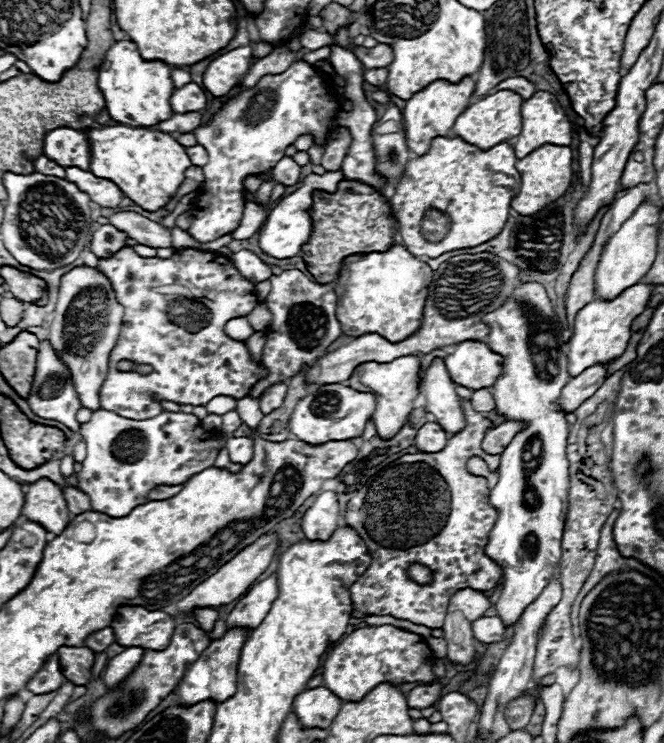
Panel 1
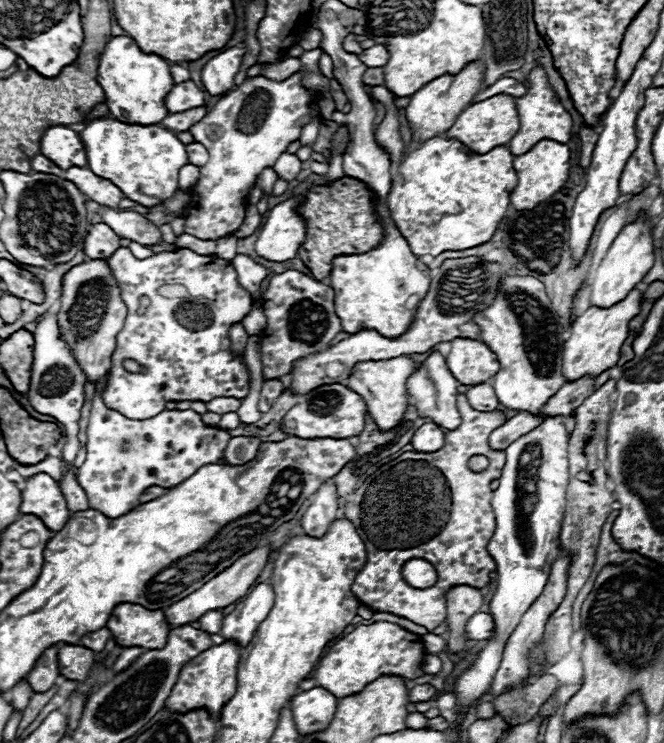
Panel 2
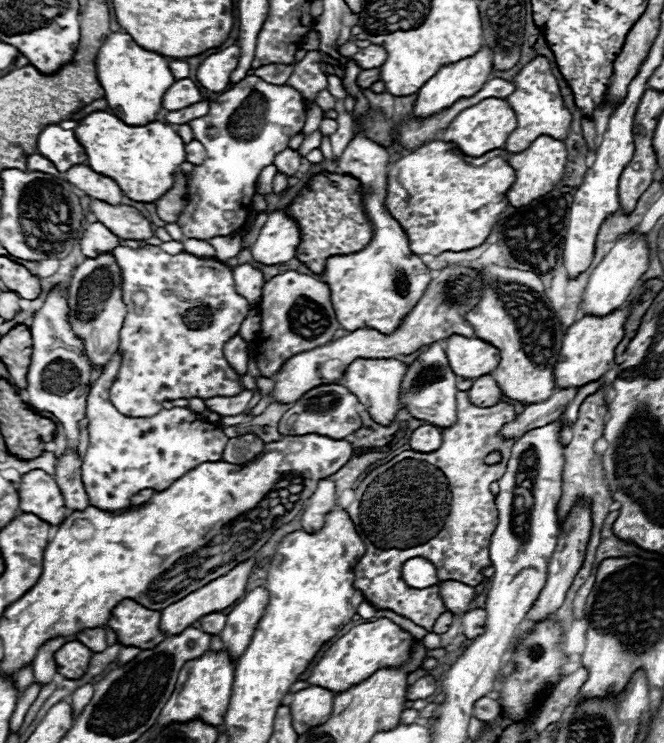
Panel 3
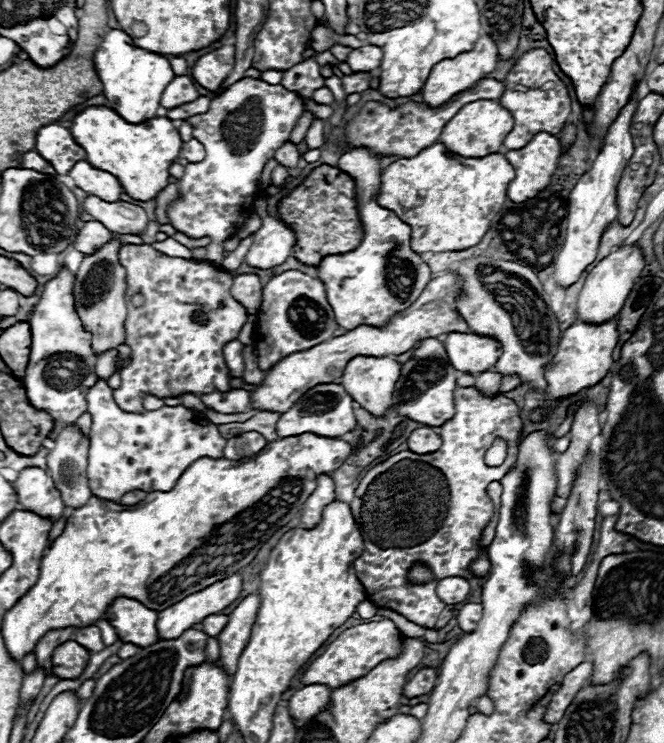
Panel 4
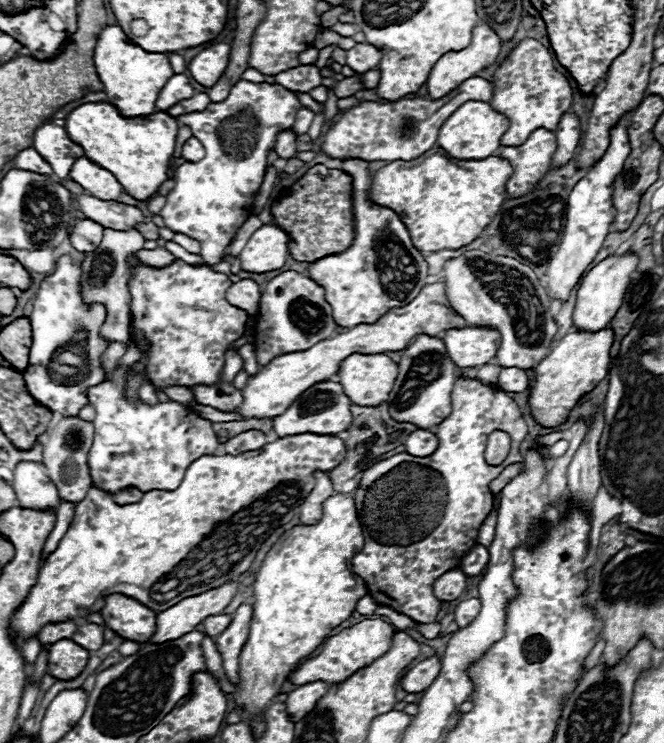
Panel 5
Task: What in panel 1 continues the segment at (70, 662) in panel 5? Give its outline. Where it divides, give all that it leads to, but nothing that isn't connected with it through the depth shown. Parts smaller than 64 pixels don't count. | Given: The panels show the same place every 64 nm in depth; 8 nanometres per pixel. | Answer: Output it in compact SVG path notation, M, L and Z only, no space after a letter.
M62 646L58 650L58 662L60 662L60 672L64 678L76 686L86 686L90 682L90 670L94 664L96 652L92 648L72 648L72 646Z

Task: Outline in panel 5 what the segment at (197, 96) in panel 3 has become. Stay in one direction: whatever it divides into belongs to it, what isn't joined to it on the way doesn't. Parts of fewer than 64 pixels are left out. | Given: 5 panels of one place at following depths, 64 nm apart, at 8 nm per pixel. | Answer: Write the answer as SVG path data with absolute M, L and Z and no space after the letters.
M174 74L166 86L162 88L158 100L156 100L156 108L158 110L168 110L168 106L174 106L176 102L184 100L184 98L192 98L192 94L196 94L196 90L190 84L190 78L186 74Z

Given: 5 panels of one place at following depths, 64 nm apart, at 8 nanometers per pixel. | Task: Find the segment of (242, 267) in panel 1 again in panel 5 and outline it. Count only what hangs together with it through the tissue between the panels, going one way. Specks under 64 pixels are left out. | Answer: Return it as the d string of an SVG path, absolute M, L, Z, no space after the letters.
M238 280L230 286L230 290L226 292L226 298L234 306L240 306L242 310L246 310L250 316L256 316L260 306L260 286L254 280Z

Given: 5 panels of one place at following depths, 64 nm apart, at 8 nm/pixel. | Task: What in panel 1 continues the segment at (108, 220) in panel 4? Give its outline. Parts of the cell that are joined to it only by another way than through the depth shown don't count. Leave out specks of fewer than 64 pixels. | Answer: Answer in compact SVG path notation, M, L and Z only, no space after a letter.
M118 212L110 216L112 226L124 230L132 240L150 248L172 248L172 232L136 212Z

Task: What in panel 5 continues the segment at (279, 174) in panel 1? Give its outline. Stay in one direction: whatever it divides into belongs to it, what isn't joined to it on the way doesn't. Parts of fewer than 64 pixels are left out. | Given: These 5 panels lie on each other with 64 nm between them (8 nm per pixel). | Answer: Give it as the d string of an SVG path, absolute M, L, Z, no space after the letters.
M292 130L288 132L280 132L280 138L276 140L276 146L274 146L274 152L284 158L284 160L292 160L294 154L296 154L296 136Z

